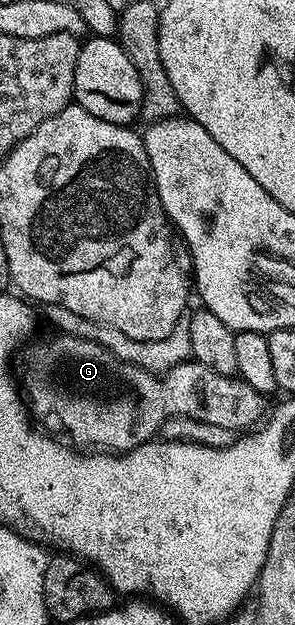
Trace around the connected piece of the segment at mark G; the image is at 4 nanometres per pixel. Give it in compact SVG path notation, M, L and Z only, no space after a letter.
M60 332L52 334L52 338L43 338L40 342L32 341L22 351L24 354L19 362L19 370L17 362L17 378L25 391L30 417L52 435L62 435L61 432L64 430L68 434L66 437L76 447L90 448L95 452L123 454L127 450L137 448L143 442L152 441L158 435L155 433L171 417L175 420L189 417L192 423L204 422L202 425L207 428L216 426L219 430L247 432L264 417L268 409L268 399L265 395L254 390L242 378L218 374L205 368L205 364L200 362L190 360L179 363L160 376L158 373L151 373L145 368L118 359L113 352L109 352L93 340L78 339L77 336Z

